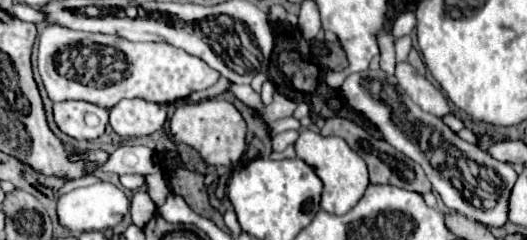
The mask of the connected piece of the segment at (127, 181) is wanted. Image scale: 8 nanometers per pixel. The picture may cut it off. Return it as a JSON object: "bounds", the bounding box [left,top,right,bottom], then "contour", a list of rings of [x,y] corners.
{"bounds":[119,173,147,191],"contour":[[[133,173],[133,175],[121,175],[119,181],[121,181],[123,187],[127,187],[127,189],[131,189],[131,191],[137,191],[137,189],[141,189],[143,185],[147,185],[145,175],[139,175],[139,173]]]}

